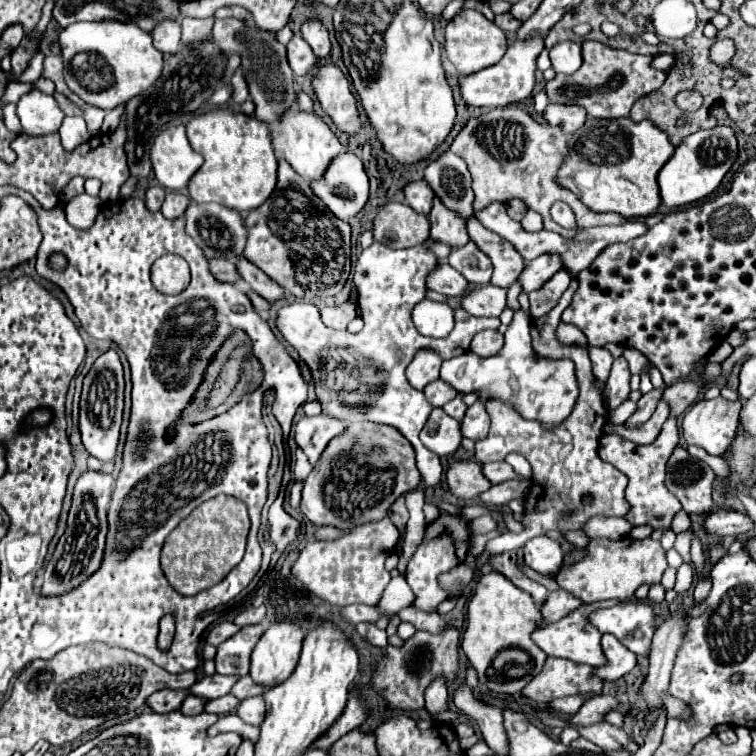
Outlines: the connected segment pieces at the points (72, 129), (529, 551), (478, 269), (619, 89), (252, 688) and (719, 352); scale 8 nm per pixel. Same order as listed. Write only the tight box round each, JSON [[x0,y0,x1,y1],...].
[[60,117,90,151],[522,535,564,575],[448,241,492,287],[546,41,666,119],[230,675,262,699],[708,343,732,363]]

